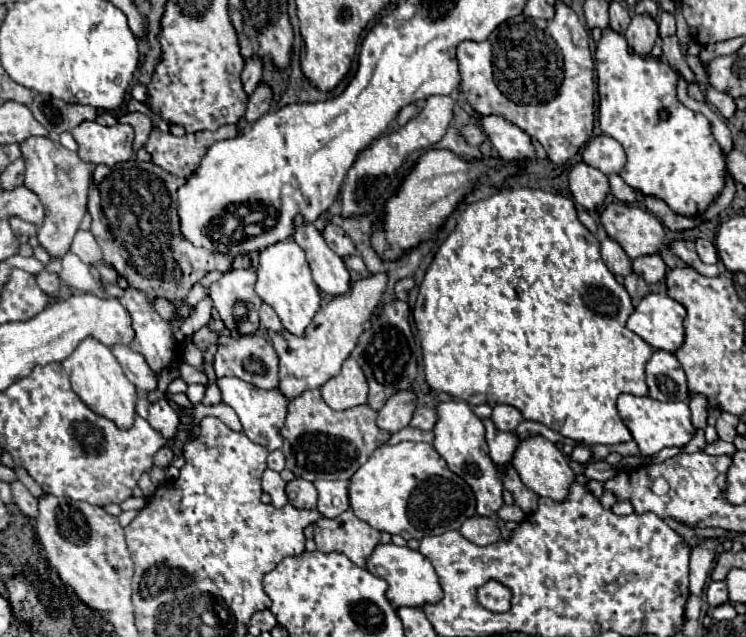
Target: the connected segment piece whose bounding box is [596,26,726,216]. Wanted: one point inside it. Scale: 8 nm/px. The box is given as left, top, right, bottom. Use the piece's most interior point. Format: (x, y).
(678, 160)

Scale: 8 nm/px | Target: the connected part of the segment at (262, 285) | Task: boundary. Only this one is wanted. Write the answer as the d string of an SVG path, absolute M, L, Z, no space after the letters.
M282 240L282 242L272 244L264 250L260 250L256 274L258 274L256 294L274 308L274 312L282 320L282 326L288 332L302 336L306 326L310 324L312 316L320 310L320 292L310 276L310 268L308 268L304 250L294 240Z

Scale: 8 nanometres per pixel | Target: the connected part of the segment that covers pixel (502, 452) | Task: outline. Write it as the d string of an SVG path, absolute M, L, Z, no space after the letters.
M484 418L484 426L486 426L486 442L490 446L490 458L494 460L496 466L508 464L518 446L516 434L498 430L490 418Z

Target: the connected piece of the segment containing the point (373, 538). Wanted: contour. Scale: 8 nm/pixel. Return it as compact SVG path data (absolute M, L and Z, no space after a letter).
M352 510L338 518L318 518L314 522L314 542L320 552L342 552L356 566L364 568L374 546L380 542L380 532L358 520Z

